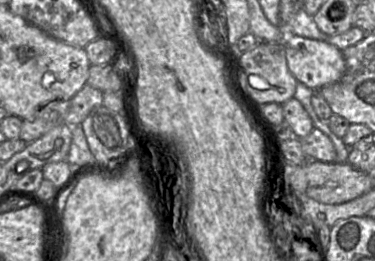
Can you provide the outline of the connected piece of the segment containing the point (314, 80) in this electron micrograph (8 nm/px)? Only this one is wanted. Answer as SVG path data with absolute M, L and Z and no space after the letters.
M287 35L284 48L290 72L313 90L339 81L346 72L342 50L328 41Z

